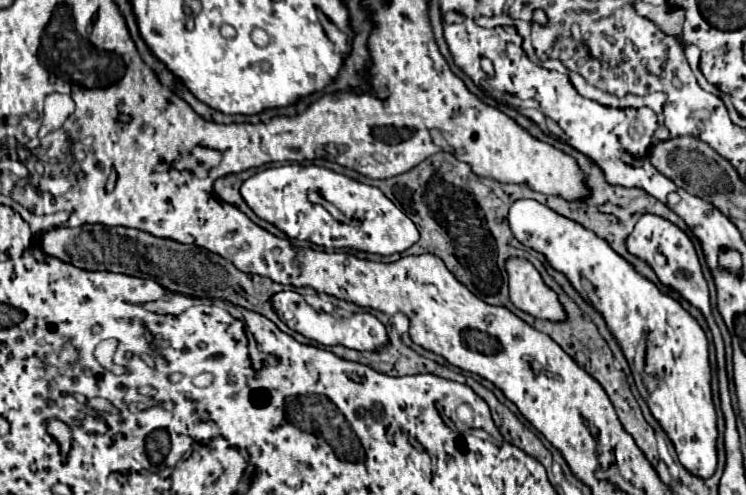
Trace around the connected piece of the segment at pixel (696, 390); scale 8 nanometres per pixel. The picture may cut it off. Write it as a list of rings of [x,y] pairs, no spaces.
[[[516,200],[510,206],[510,214],[508,214],[508,222],[510,228],[514,232],[514,236],[524,244],[534,248],[536,252],[542,252],[546,256],[546,260],[560,272],[566,274],[566,278],[572,282],[572,286],[588,300],[586,290],[582,286],[582,278],[590,280],[594,284],[596,296],[592,300],[594,308],[602,312],[610,332],[614,334],[614,338],[618,340],[620,348],[626,357],[631,368],[634,368],[634,356],[642,332],[648,332],[648,348],[646,348],[646,372],[656,374],[660,380],[660,386],[656,390],[649,392],[644,386],[642,377],[633,373],[633,377],[641,396],[648,402],[652,416],[660,422],[660,426],[664,428],[664,432],[668,434],[668,438],[674,442],[674,448],[678,452],[678,460],[680,464],[694,476],[698,478],[710,478],[716,472],[716,464],[718,464],[718,456],[716,456],[716,438],[718,438],[718,428],[716,428],[716,408],[712,402],[712,390],[710,390],[710,362],[708,362],[708,340],[706,334],[702,330],[702,326],[682,308],[682,304],[678,300],[674,300],[672,296],[664,294],[658,290],[658,286],[654,282],[650,282],[648,278],[644,278],[640,272],[636,272],[636,268],[626,262],[620,254],[616,254],[610,244],[596,236],[592,230],[584,228],[582,224],[568,220],[564,216],[560,216],[558,212],[550,210],[548,206],[536,202],[536,200]]]

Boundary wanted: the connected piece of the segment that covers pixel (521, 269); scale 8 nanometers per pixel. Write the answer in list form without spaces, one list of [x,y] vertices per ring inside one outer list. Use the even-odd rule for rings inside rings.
[[[508,258],[504,266],[508,272],[510,300],[516,308],[538,320],[562,322],[568,318],[564,306],[558,300],[558,294],[544,284],[540,272],[530,260]]]

